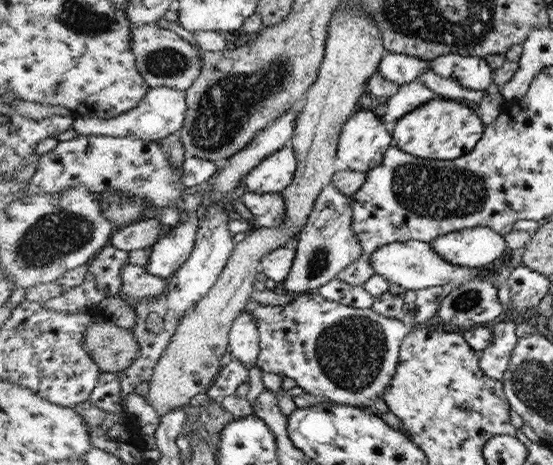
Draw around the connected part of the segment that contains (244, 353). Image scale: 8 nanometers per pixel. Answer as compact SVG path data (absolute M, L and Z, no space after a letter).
M247 308L235 320L230 344L234 360L239 360L246 368L255 367L261 352L261 341L258 339L258 318Z

